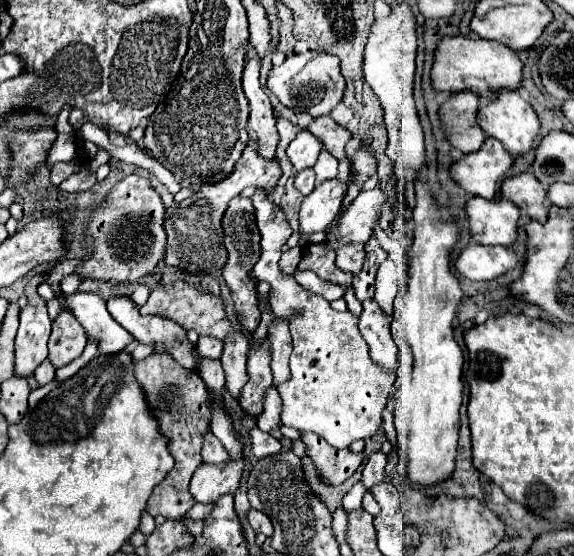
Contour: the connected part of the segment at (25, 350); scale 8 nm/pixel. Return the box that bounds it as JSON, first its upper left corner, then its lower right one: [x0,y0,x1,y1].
[16,270,50,378]

